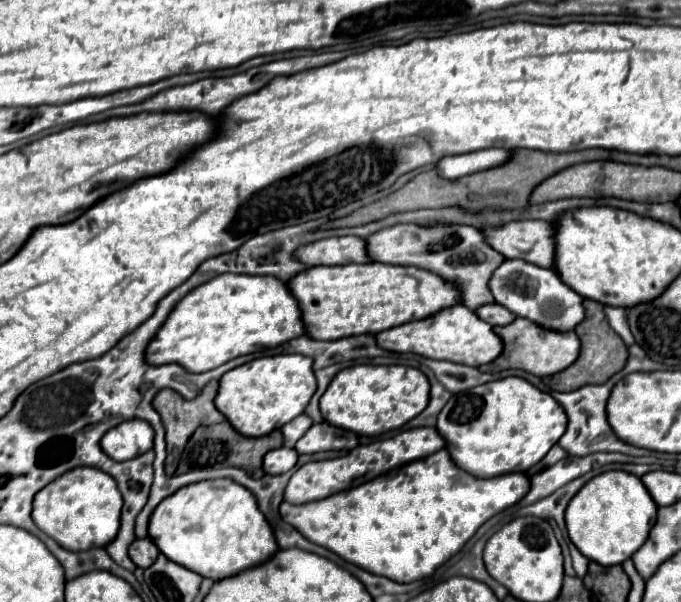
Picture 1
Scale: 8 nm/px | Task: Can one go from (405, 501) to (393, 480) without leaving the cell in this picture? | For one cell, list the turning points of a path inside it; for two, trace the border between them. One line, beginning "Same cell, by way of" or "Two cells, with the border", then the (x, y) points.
Same cell, by way of (395, 492)

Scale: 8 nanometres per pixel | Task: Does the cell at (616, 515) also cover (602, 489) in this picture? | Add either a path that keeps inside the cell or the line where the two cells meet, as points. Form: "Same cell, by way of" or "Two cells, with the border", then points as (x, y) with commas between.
Same cell, by way of (615, 500)

